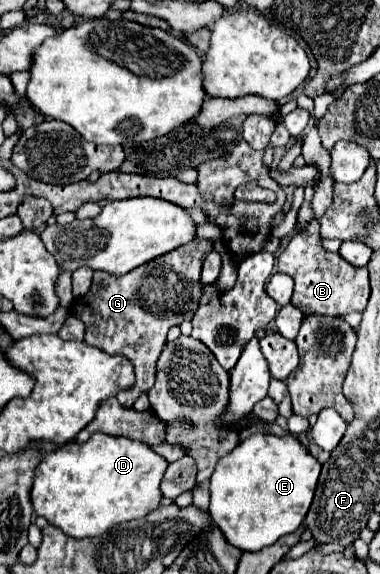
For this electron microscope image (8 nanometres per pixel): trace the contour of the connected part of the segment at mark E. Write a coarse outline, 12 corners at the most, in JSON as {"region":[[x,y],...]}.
{"region":[[252,433],[210,477],[230,545],[294,533],[322,463],[292,435]]}

